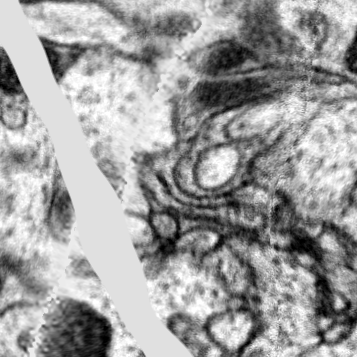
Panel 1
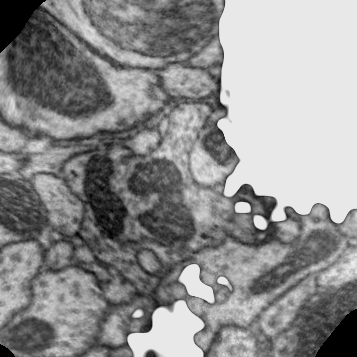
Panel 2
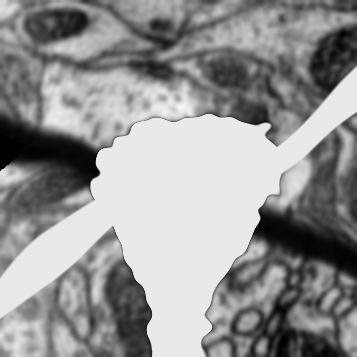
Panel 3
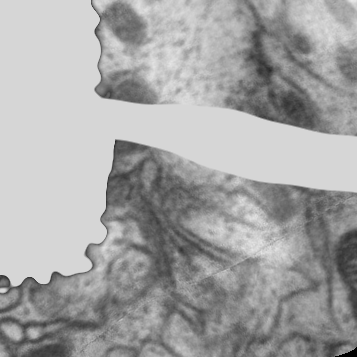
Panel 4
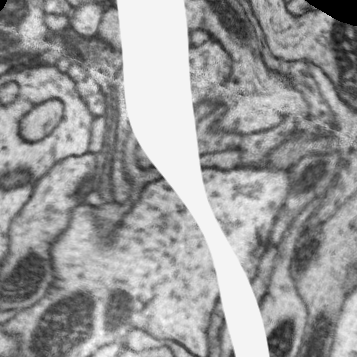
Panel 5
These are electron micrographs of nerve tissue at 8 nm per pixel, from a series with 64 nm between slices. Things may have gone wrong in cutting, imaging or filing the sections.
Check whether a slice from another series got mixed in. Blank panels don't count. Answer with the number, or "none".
2

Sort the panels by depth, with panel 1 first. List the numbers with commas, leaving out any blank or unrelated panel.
1, 4, 3, 5

